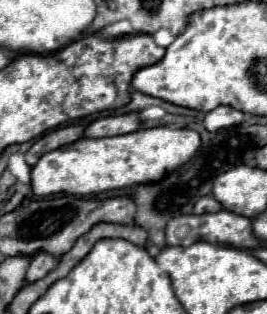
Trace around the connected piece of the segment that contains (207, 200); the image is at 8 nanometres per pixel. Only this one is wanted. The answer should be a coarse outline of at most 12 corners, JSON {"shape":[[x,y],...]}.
{"shape":[[213,196],[197,200],[193,214],[219,212],[221,204]]}

